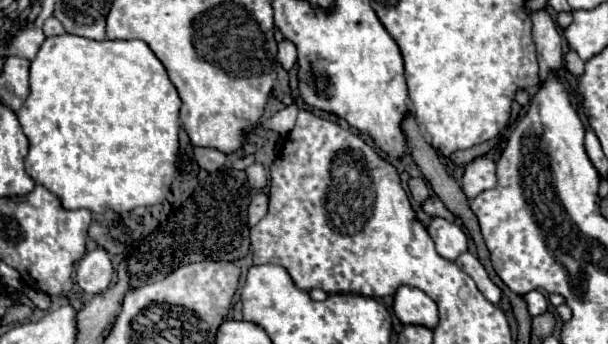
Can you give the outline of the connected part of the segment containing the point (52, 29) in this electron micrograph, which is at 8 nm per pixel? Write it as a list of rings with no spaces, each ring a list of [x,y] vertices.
[[[50,17],[44,21],[44,35],[50,37],[50,35],[62,35],[64,33],[64,27],[62,23],[56,19],[56,17]]]

